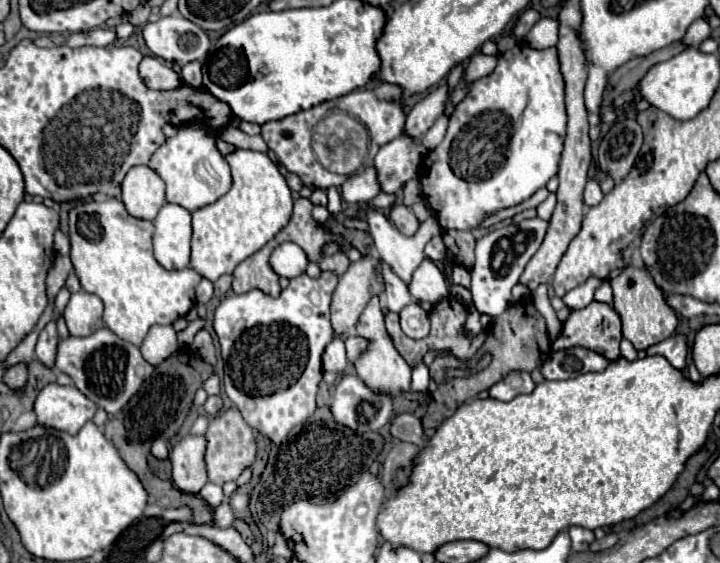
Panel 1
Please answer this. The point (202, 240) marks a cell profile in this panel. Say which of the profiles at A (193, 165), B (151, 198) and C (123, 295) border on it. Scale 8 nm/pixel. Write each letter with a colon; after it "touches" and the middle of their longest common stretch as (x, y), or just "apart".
A: touches (226, 191)
B: apart
C: touches (195, 271)

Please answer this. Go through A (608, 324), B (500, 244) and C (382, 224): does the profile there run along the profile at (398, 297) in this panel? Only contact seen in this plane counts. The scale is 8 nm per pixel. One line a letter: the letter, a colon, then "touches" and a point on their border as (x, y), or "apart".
A: apart
B: apart
C: touches (394, 272)

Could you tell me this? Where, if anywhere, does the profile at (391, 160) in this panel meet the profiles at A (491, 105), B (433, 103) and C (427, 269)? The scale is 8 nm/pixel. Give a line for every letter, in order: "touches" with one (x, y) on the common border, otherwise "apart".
A: touches (421, 164)
B: touches (410, 137)
C: apart

